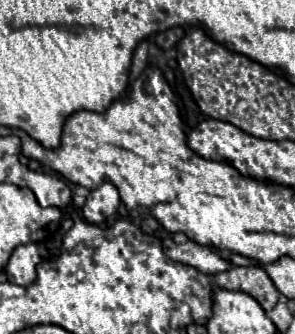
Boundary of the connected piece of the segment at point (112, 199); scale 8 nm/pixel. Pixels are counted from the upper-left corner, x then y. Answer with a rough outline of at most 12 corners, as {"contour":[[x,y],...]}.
{"contour":[[102,183],[86,197],[88,223],[102,223],[120,205],[118,189]]}

